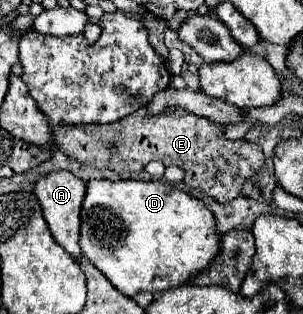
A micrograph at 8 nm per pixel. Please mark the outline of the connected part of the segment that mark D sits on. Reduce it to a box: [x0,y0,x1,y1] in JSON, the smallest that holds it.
[80,179,220,297]

